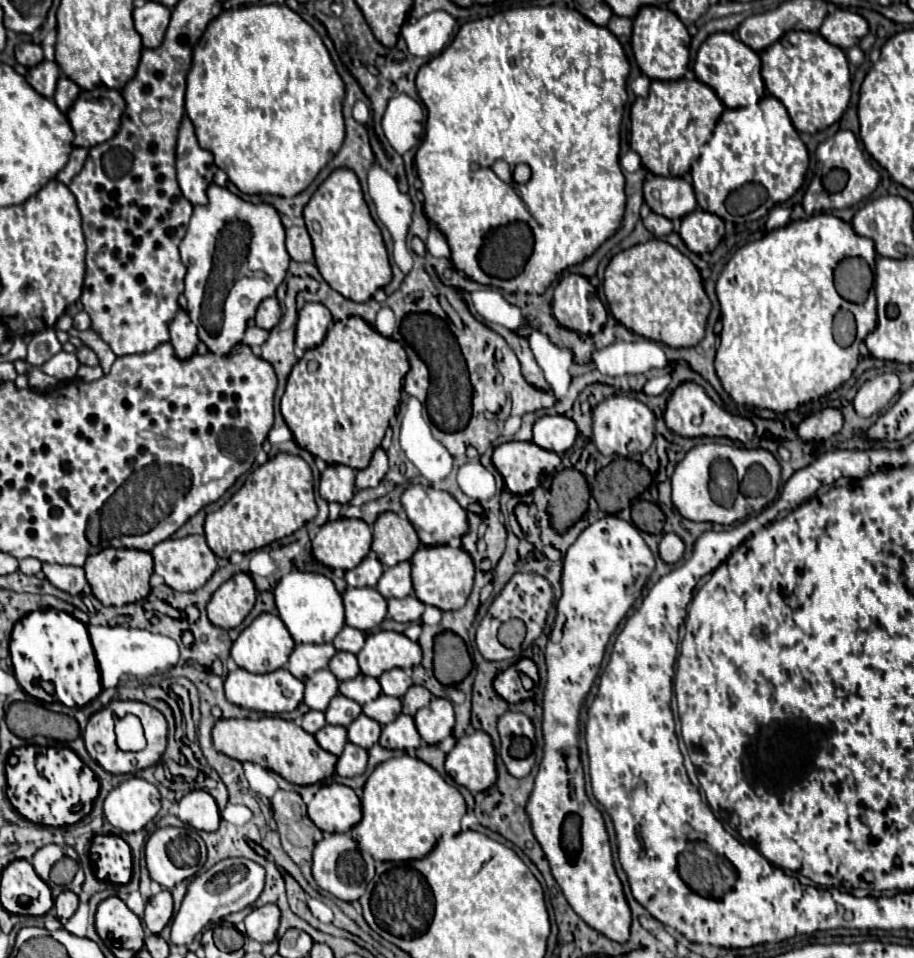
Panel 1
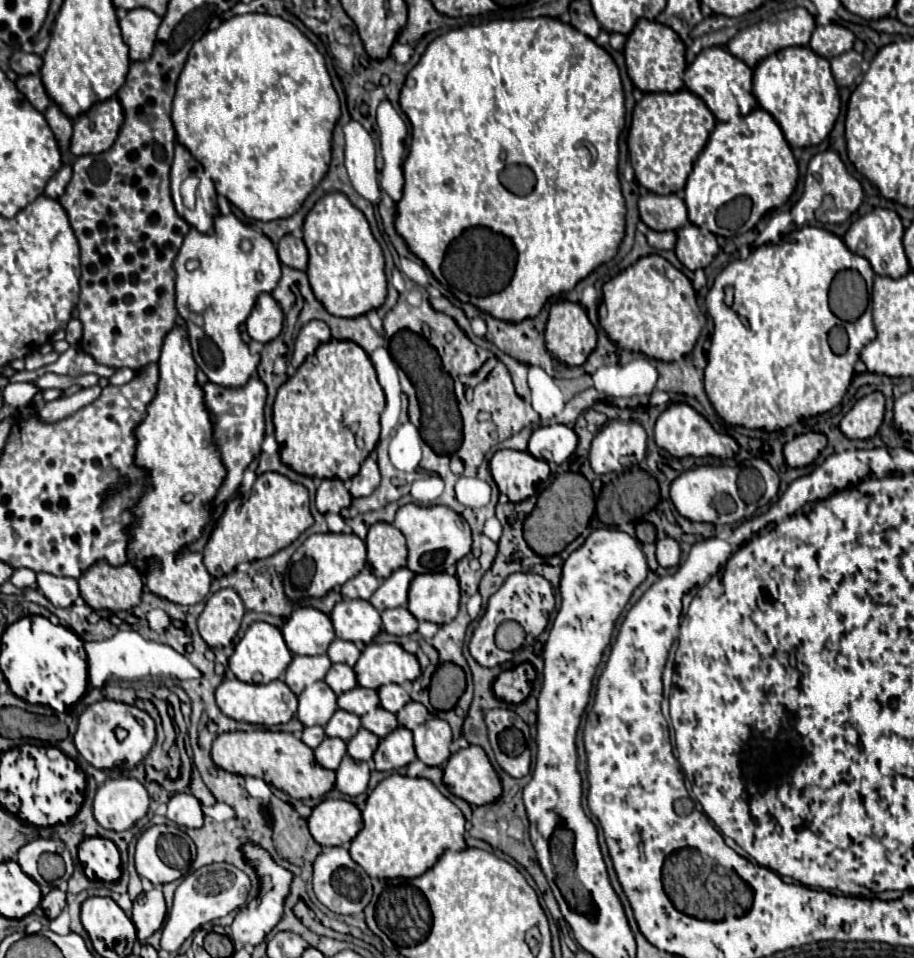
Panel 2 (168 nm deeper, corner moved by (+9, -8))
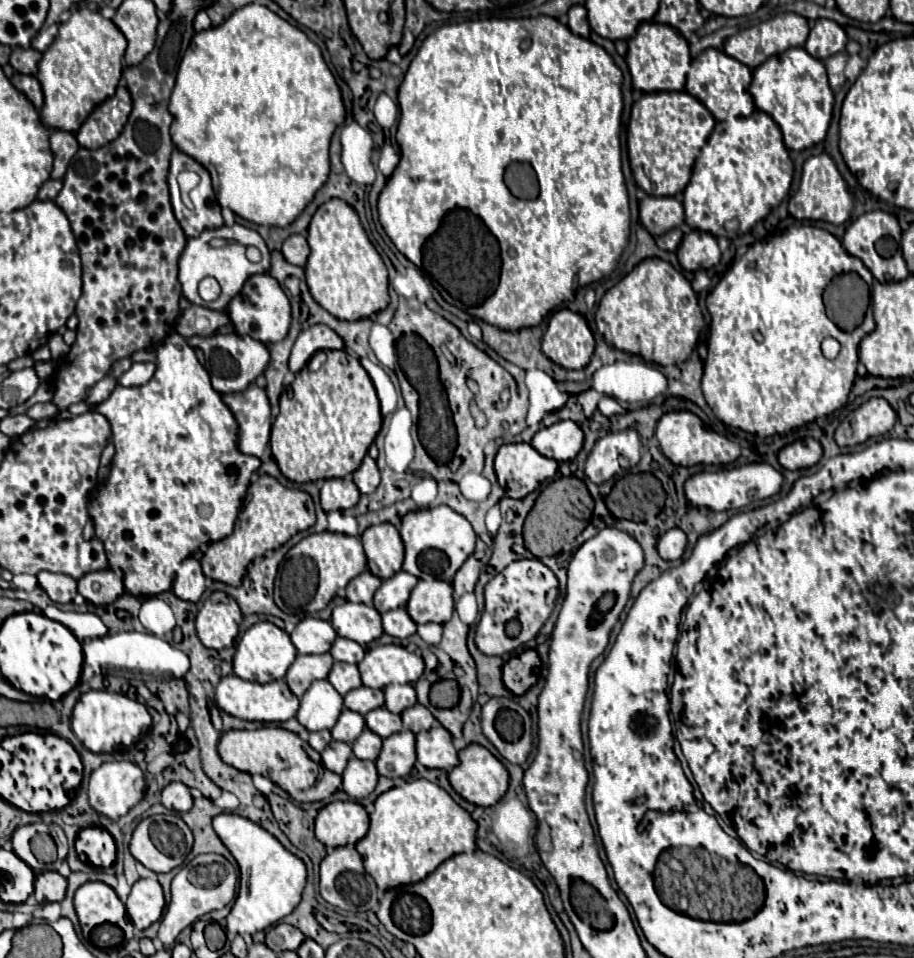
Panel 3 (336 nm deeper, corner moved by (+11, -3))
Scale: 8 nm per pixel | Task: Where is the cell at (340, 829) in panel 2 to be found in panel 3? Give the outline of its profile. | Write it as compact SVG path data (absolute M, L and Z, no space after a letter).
M333 801L315 819L315 835L325 847L355 845L369 831L369 813L357 801Z

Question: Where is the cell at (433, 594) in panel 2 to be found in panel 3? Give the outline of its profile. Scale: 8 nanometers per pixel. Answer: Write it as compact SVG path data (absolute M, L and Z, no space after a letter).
M419 581L407 601L407 613L417 623L447 623L453 615L453 587L447 581Z

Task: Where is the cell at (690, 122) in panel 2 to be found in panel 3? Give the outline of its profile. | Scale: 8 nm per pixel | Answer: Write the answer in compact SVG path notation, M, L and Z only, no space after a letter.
M685 91L645 93L635 101L627 129L629 163L637 185L653 197L675 197L689 183L695 157L705 145L715 119L709 109Z

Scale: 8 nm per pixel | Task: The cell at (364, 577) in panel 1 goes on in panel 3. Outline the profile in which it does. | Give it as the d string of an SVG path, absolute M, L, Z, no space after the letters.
M365 569L361 575L357 575L347 585L347 599L353 603L365 603L373 605L373 595L381 587L381 579L375 577L369 569Z

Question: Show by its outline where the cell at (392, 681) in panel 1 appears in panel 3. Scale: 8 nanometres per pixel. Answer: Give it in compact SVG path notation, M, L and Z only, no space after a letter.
M387 685L385 691L385 707L391 713L401 715L407 707L417 705L417 695L413 685Z

